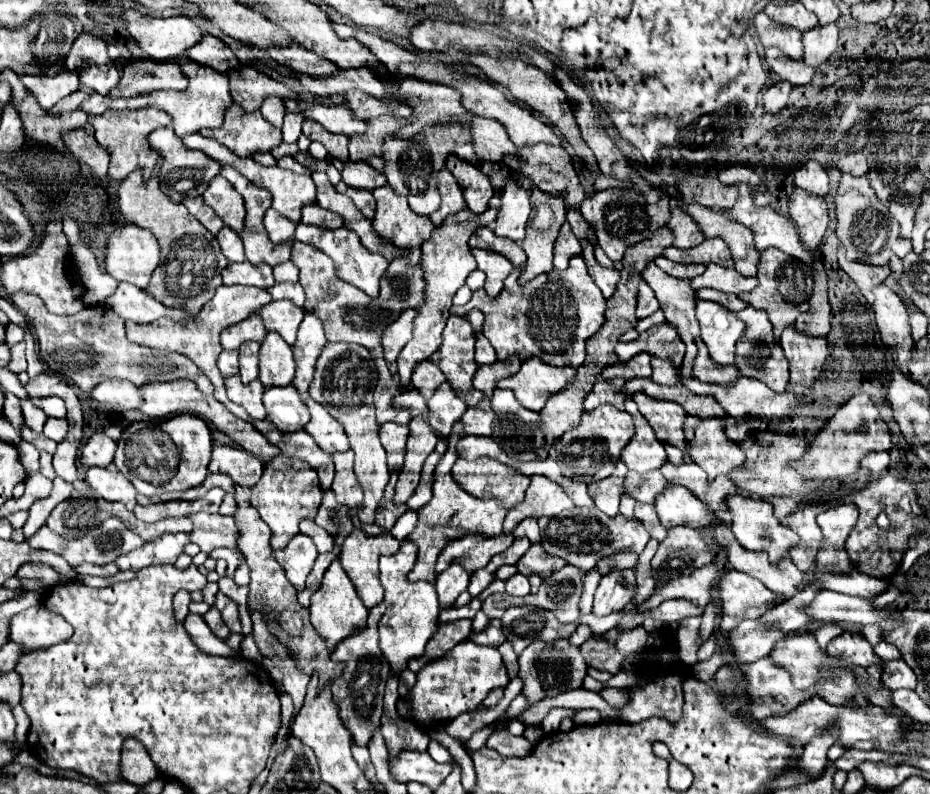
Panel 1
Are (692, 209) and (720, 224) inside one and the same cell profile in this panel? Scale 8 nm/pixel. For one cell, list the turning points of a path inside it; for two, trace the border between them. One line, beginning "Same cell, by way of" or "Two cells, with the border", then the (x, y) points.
Same cell, by way of (706, 218)

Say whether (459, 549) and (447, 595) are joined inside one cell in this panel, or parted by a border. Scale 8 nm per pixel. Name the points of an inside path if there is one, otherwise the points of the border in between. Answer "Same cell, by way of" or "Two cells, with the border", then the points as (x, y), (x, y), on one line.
Two cells, with the border (436, 575), (439, 575), (441, 574), (441, 572), (444, 572), (451, 564), (454, 563), (460, 564), (463, 568), (465, 568), (465, 570), (470, 575)

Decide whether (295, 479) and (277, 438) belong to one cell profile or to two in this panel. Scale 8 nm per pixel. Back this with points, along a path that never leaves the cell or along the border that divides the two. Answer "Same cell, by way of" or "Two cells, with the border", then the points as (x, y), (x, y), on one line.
Two cells, with the border (280, 453), (305, 460), (305, 465), (313, 467), (318, 472), (320, 485), (322, 485), (324, 491)

